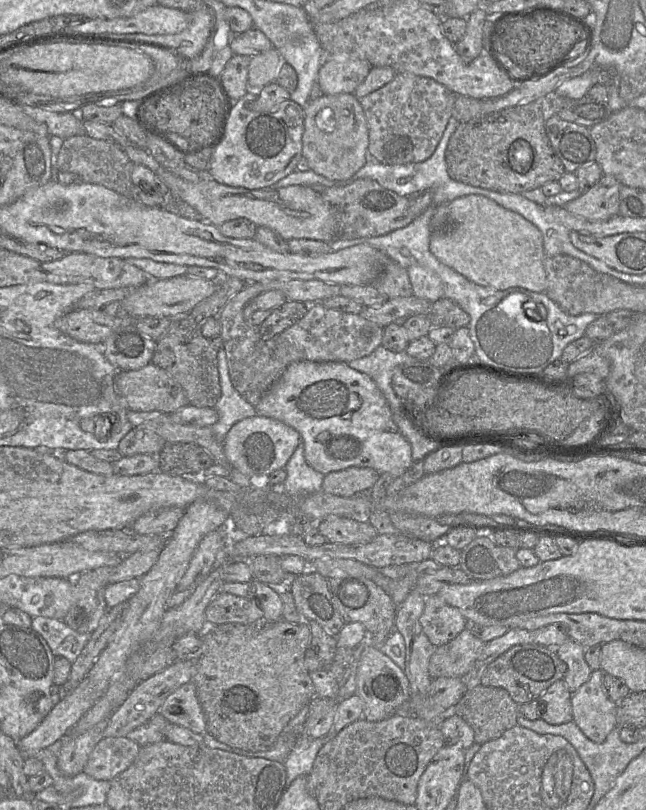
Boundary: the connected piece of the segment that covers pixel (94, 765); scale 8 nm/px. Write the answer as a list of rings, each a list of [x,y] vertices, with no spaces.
[[[105,737],[94,747],[83,772],[96,780],[111,781],[132,765],[140,748],[127,737]]]

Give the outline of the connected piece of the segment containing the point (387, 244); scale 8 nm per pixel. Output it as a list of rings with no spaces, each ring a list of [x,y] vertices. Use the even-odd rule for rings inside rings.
[[[430,206],[421,215],[403,228],[393,230],[382,236],[371,238],[335,239],[328,243],[332,250],[341,250],[358,244],[370,245],[387,255],[389,261],[408,269],[407,256],[416,260],[416,265],[443,275],[445,265],[430,251],[431,220],[435,206]]]

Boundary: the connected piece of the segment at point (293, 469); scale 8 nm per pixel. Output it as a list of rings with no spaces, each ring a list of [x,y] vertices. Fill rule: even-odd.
[[[302,437],[284,469],[287,476],[282,484],[282,490],[288,495],[300,496],[321,491],[324,475],[306,462]]]

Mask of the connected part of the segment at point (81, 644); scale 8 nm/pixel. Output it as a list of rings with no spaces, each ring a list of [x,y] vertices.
[[[32,617],[32,628],[49,645],[53,655],[61,655],[73,663],[90,639],[91,633],[79,633],[64,621],[49,617]]]

